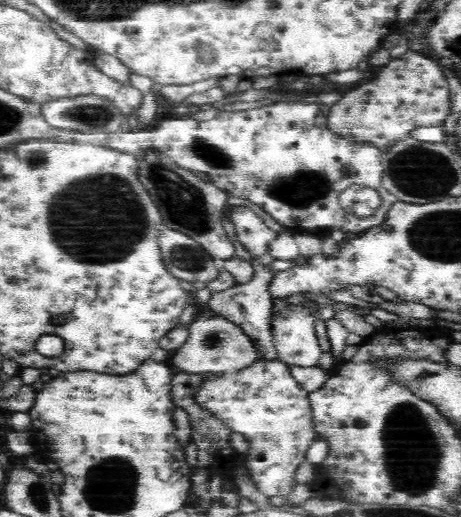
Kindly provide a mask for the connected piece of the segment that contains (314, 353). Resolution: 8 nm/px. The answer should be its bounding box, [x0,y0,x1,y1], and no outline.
[270,300,325,366]

